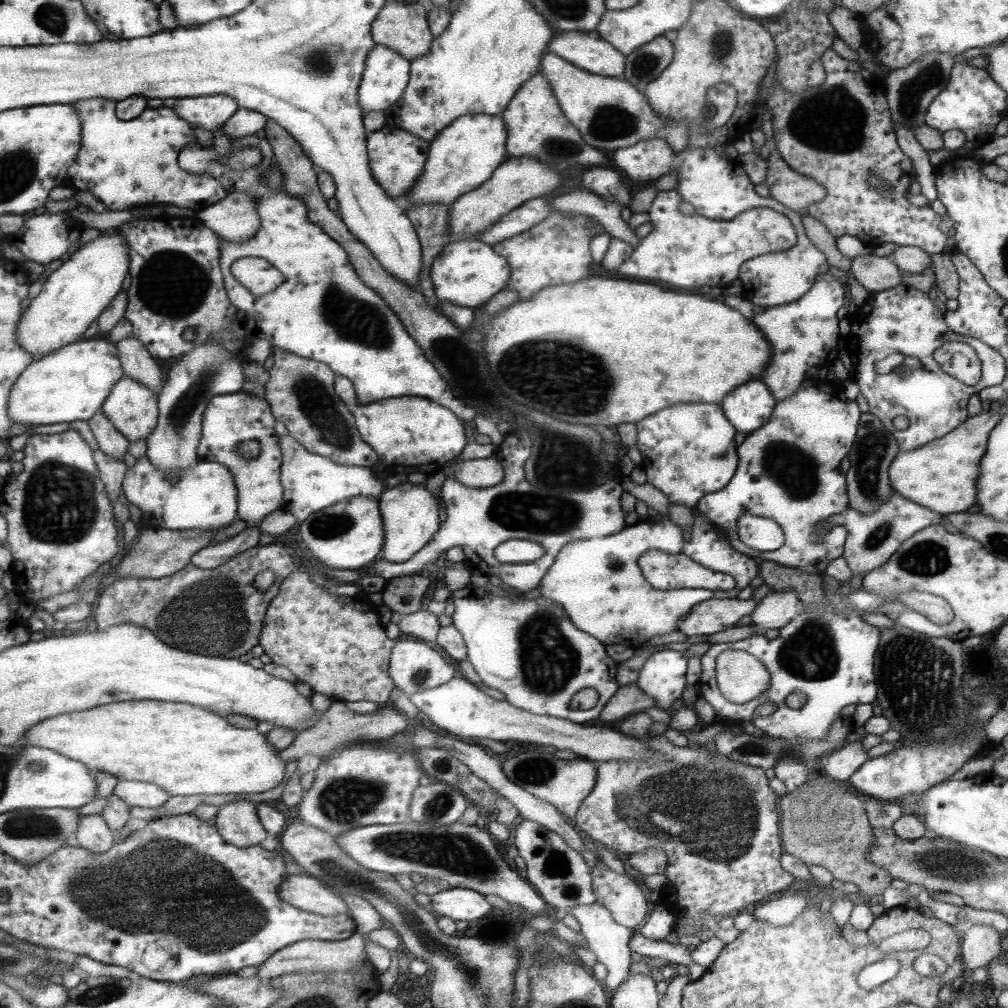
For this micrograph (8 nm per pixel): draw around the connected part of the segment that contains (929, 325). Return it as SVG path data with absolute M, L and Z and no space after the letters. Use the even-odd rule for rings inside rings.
M905 284L872 293L850 318L849 348L852 352L852 342L856 342L858 348L852 357L851 382L858 386L858 392L864 396L869 414L879 421L883 420L882 423L887 424L891 432L895 430L891 426L893 418L905 415L909 422L907 430L895 430L895 440L899 440L899 448L903 448L903 451L930 443L959 427L968 418L965 412L967 398L984 388L994 387L1006 375L1004 358L996 350L976 338L961 336L954 330L949 332L945 323L925 294ZM944 342L964 342L975 351L981 371L977 384L965 386L940 369L933 360L932 352ZM894 352L903 355L902 363L890 373L875 374L873 362ZM901 369L909 370L907 378L899 378Z

